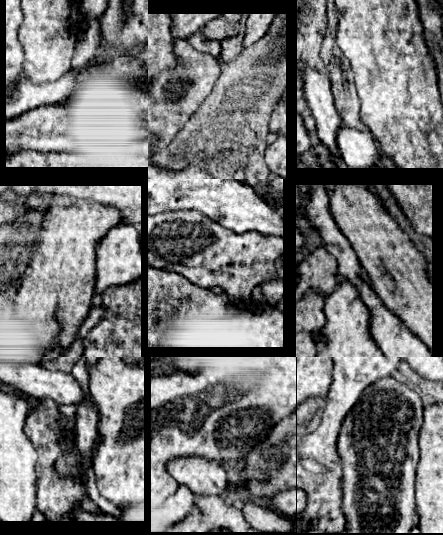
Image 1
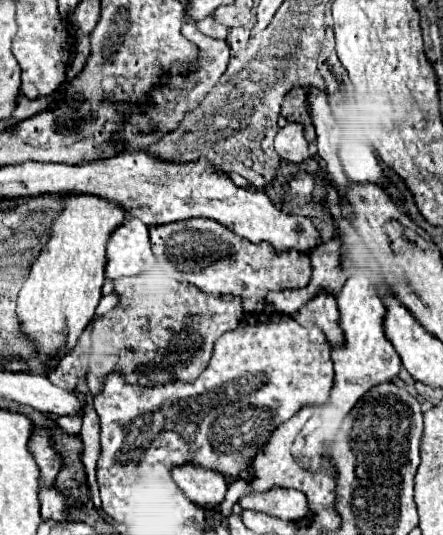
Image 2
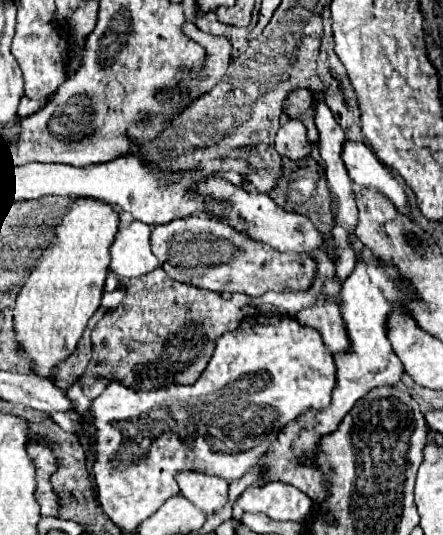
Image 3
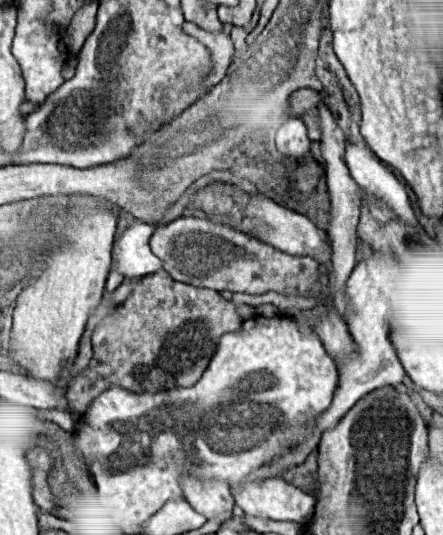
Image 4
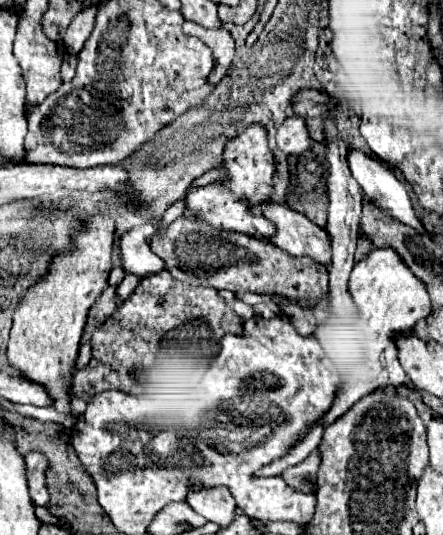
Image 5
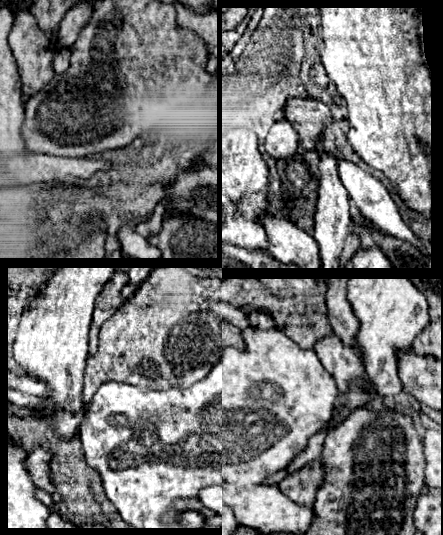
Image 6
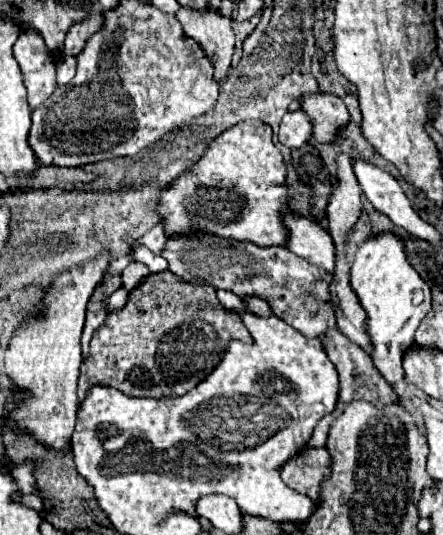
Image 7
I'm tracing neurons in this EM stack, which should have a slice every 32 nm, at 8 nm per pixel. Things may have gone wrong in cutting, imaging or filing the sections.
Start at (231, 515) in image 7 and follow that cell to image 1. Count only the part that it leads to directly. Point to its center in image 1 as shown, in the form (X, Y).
(203, 477)

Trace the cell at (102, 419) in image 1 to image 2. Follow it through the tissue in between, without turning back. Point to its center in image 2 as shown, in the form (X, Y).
(259, 376)

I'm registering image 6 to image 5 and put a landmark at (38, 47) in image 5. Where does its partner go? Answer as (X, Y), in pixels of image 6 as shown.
(33, 37)

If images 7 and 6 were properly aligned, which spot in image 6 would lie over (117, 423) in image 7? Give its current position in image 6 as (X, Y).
(125, 415)

